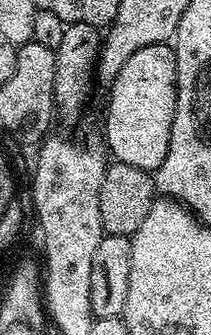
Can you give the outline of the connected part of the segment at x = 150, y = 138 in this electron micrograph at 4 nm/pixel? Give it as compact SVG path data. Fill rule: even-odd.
M173 45L142 46L138 54L130 54L130 58L126 58L126 66L122 66L122 70L110 81L110 88L112 93L108 96L103 136L107 151L119 163L152 172L162 166L170 146L176 109L176 54Z

